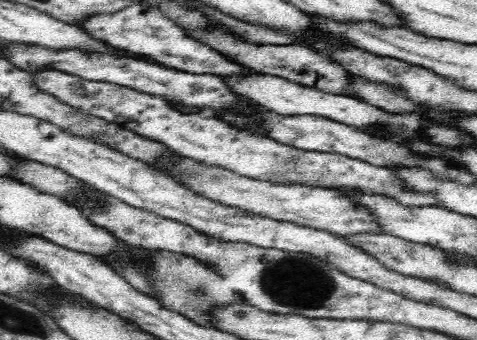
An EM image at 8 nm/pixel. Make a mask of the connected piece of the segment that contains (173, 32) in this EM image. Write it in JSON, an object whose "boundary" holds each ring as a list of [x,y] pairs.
{"boundary":[[[138,2],[111,16],[91,17],[80,28],[84,28],[93,38],[102,40],[116,49],[129,51],[134,56],[152,57],[156,59],[156,64],[164,68],[194,75],[220,76],[220,79],[230,79],[232,76],[250,77],[256,74],[250,68],[232,62],[228,56],[214,52],[208,44],[200,43],[192,35],[176,27],[168,18],[157,11],[142,8]]]}

